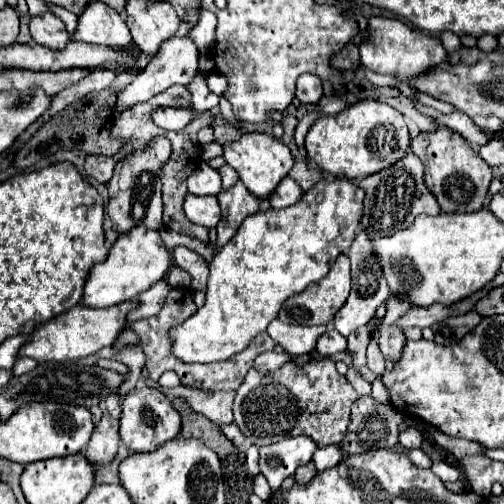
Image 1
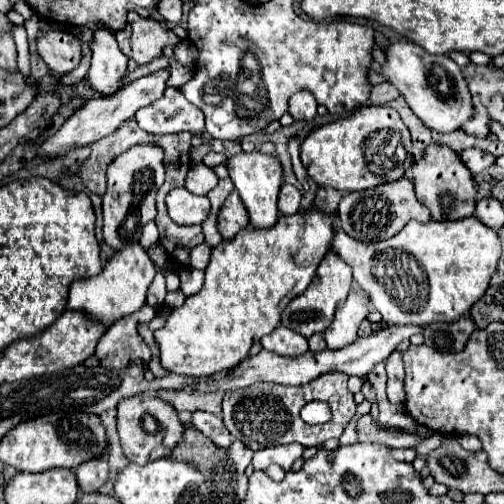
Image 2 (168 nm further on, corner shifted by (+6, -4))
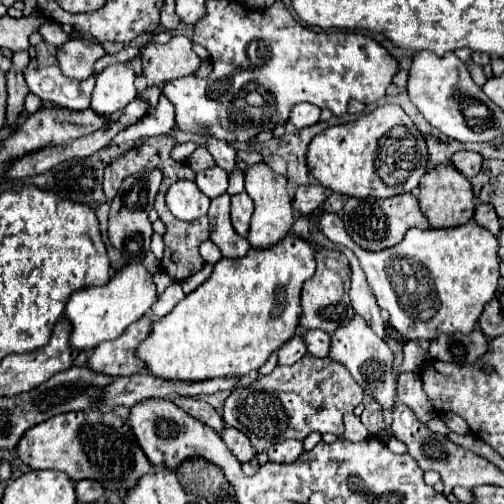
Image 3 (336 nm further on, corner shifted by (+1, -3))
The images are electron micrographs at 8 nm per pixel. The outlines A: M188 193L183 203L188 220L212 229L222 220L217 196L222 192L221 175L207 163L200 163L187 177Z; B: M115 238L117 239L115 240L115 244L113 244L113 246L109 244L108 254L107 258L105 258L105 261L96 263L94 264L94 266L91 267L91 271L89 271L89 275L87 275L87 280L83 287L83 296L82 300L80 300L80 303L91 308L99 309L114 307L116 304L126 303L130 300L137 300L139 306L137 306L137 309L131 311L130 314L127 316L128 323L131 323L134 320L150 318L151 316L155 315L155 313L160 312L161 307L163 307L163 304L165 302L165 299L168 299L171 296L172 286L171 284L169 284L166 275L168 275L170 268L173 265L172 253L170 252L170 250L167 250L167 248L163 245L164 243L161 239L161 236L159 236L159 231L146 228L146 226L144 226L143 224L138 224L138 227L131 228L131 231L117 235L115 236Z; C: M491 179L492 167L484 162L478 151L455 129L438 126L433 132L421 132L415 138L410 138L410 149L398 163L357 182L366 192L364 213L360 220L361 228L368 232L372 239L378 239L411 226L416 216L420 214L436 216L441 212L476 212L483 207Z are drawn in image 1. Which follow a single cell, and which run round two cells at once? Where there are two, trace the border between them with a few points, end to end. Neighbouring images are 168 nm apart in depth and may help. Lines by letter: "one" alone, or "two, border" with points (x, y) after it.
A: two, border (188, 193), (190, 192), (195, 195), (213, 194), (216, 196)
B: two, border (165, 277), (163, 276), (153, 283), (137, 299)
C: two, border (409, 149), (423, 164), (424, 185), (436, 200), (441, 211)

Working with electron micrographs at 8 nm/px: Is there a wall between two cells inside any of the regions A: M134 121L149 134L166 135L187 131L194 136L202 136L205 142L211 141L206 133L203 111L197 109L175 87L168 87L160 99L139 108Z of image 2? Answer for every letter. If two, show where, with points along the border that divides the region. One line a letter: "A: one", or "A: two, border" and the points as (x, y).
A: one

